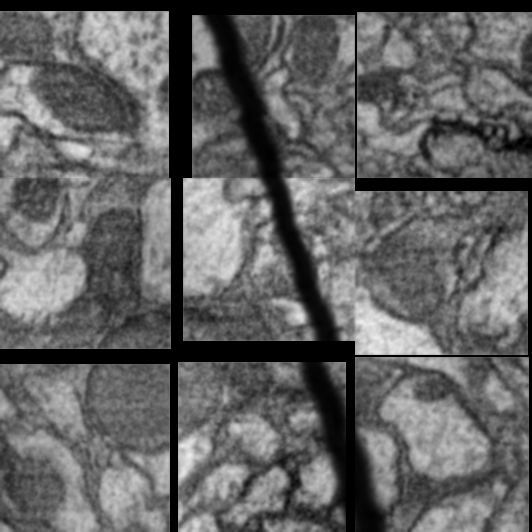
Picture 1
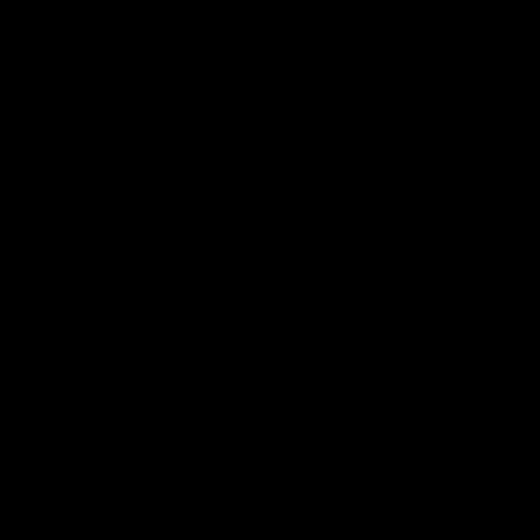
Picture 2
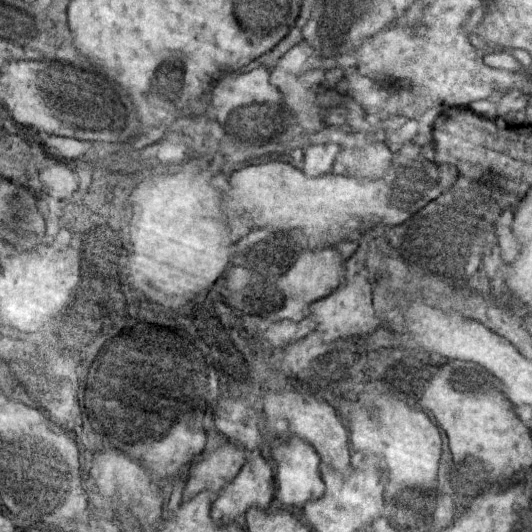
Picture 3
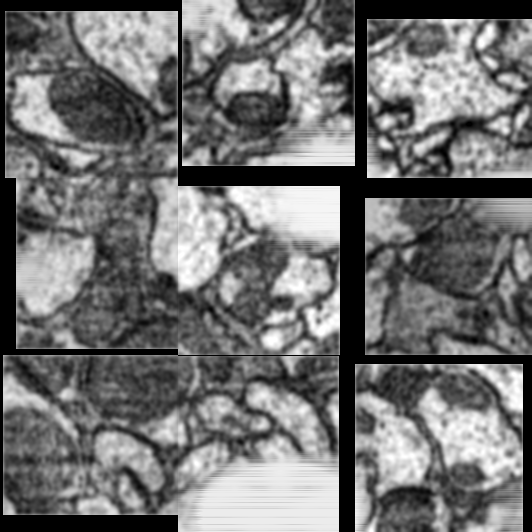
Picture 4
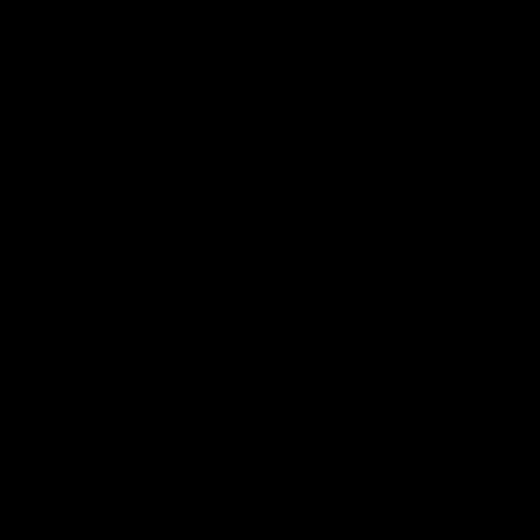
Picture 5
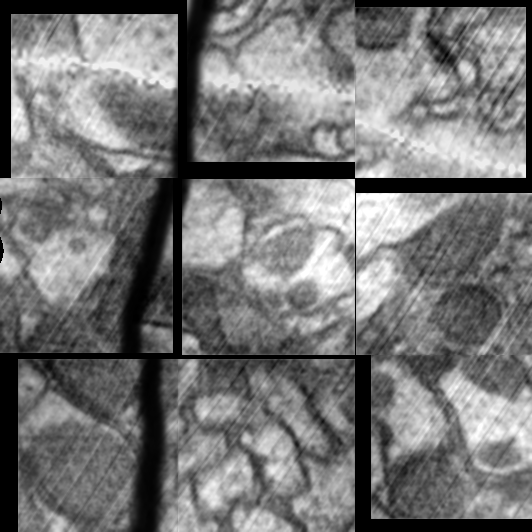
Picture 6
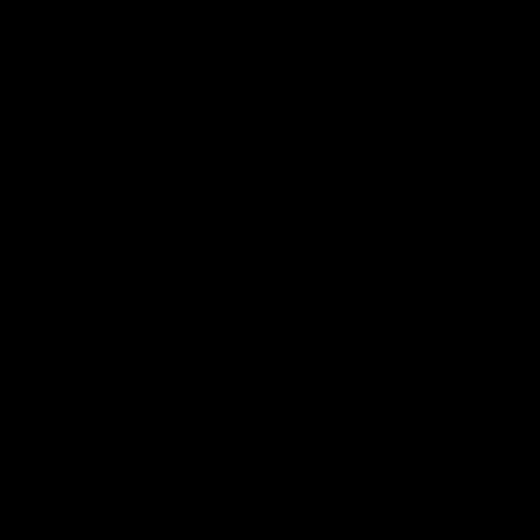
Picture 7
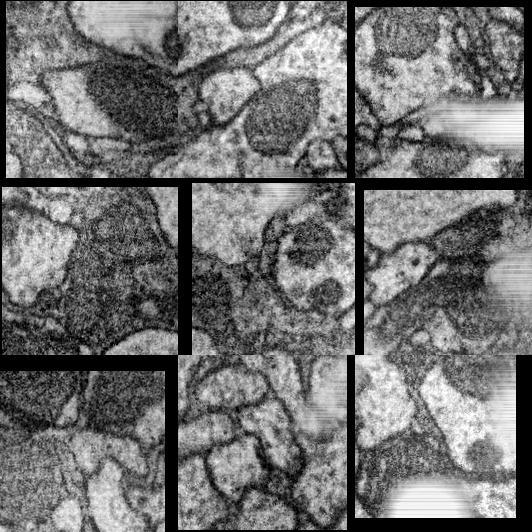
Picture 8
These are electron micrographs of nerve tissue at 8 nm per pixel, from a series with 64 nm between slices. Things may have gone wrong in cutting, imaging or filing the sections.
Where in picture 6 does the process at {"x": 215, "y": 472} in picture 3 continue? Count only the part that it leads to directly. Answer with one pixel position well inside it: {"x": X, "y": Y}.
{"x": 206, "y": 450}

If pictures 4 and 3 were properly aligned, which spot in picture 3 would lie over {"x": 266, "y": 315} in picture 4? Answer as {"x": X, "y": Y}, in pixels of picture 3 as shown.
{"x": 281, "y": 307}

